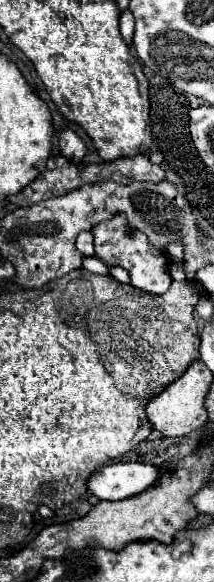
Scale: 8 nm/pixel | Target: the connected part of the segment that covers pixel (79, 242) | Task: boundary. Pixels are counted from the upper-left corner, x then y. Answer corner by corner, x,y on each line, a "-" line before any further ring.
82,231
76,239
76,247
84,257
92,257
94,255
94,245
92,245
92,233
90,231

